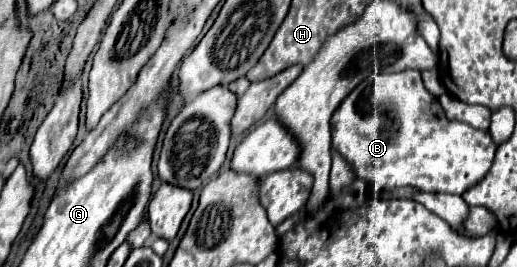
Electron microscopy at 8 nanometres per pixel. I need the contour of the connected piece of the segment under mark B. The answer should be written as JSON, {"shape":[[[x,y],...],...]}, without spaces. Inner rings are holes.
{"shape":[[[403,70],[397,74],[377,74],[363,80],[335,110],[331,118],[333,148],[353,164],[357,176],[367,180],[376,193],[397,186],[417,186],[421,192],[463,194],[483,180],[489,172],[497,146],[485,130],[473,130],[459,122],[439,122],[437,98],[425,88],[419,70]]]}

